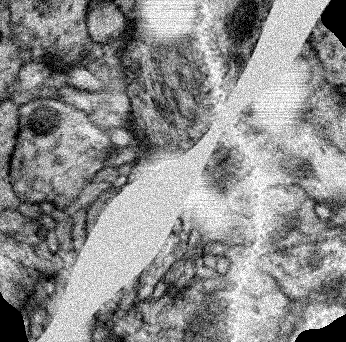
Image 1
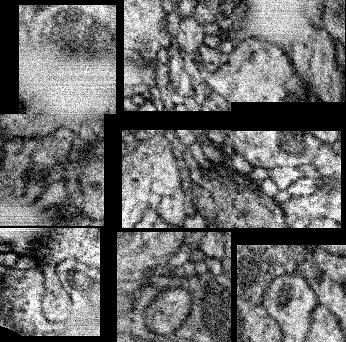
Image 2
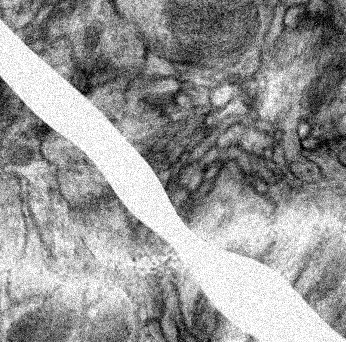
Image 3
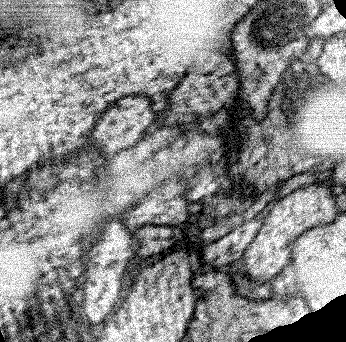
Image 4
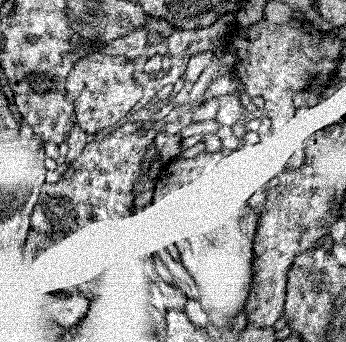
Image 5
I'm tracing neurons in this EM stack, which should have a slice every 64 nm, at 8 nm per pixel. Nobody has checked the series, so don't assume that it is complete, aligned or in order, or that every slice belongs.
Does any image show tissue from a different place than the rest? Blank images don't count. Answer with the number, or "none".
4

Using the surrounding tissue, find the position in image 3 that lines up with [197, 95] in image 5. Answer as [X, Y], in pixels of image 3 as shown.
[223, 119]

